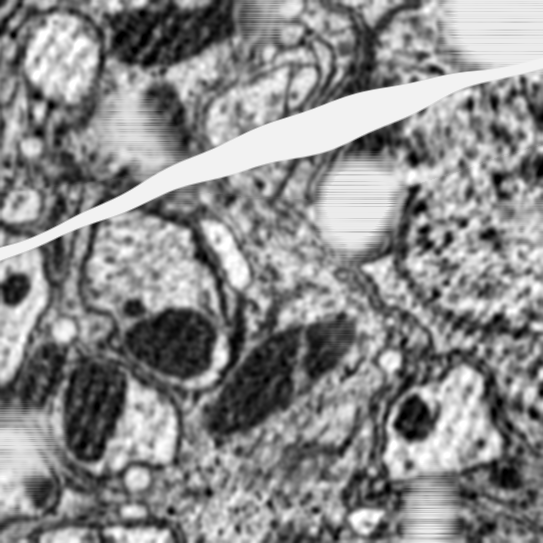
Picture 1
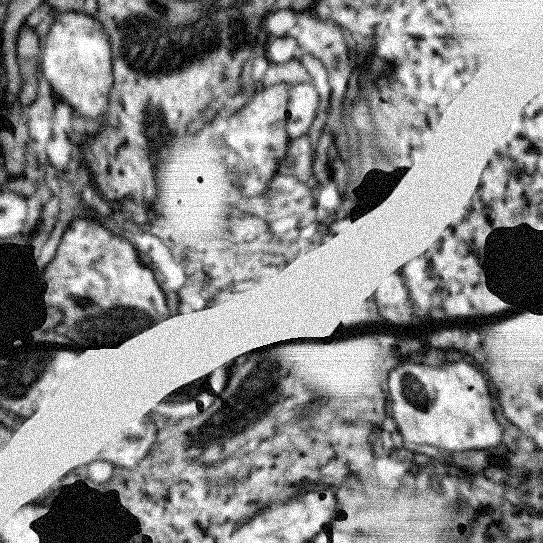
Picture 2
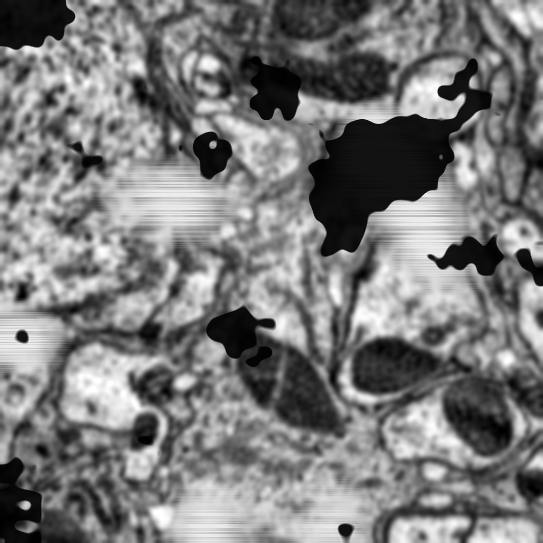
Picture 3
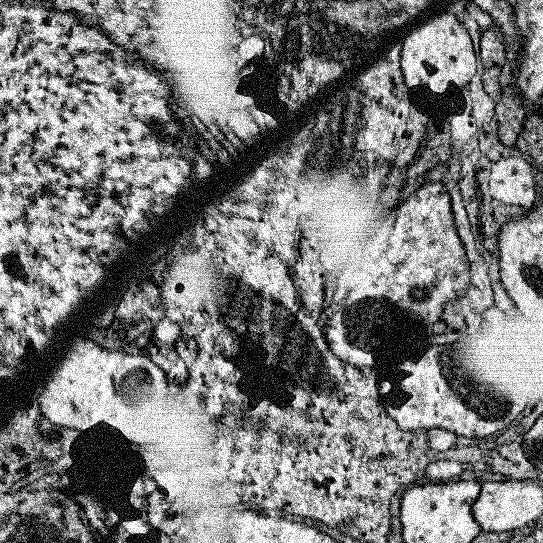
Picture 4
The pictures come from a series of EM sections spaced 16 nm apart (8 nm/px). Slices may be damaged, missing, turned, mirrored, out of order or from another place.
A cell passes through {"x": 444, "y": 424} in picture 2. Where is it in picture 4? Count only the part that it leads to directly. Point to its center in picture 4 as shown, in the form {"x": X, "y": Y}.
{"x": 110, "y": 396}

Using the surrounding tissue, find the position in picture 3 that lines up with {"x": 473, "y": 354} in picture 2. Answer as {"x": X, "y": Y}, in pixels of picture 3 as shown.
{"x": 79, "y": 332}

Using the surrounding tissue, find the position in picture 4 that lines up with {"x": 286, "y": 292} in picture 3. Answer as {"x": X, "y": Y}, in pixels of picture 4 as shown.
{"x": 269, "y": 248}

